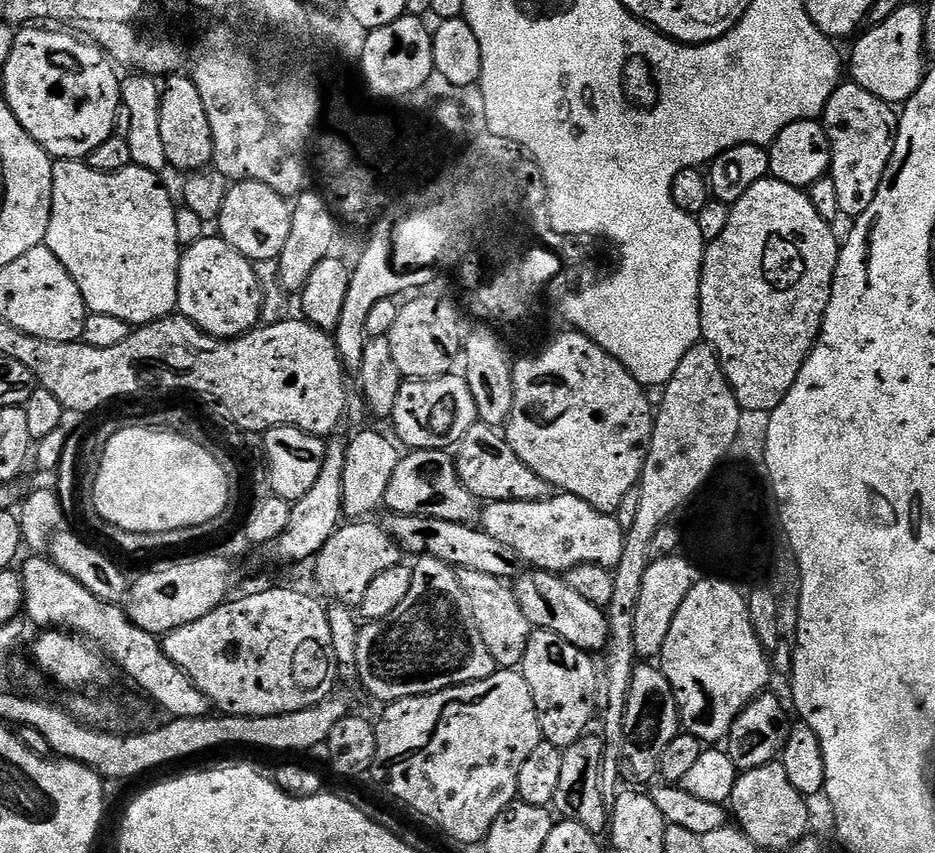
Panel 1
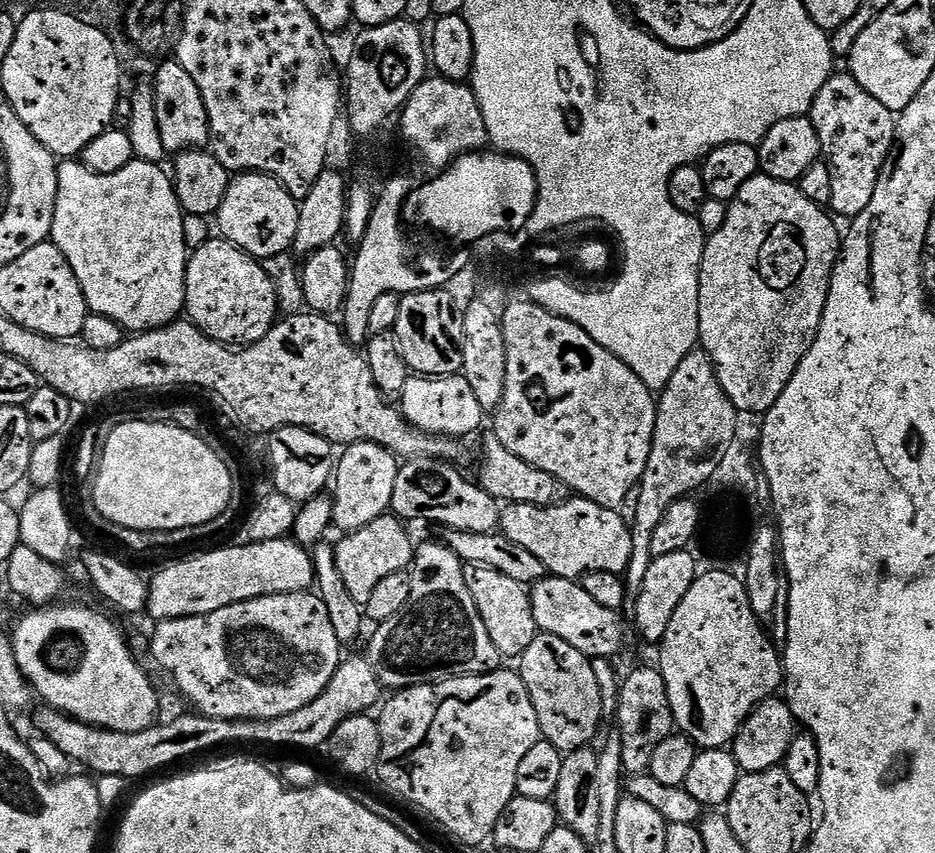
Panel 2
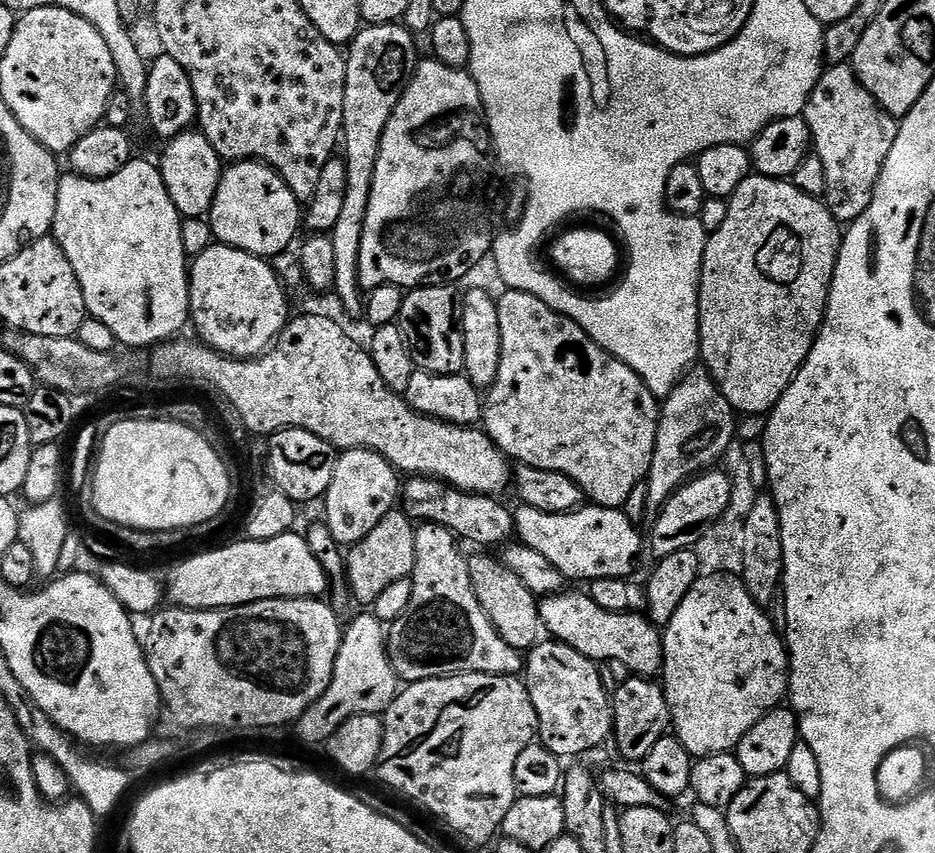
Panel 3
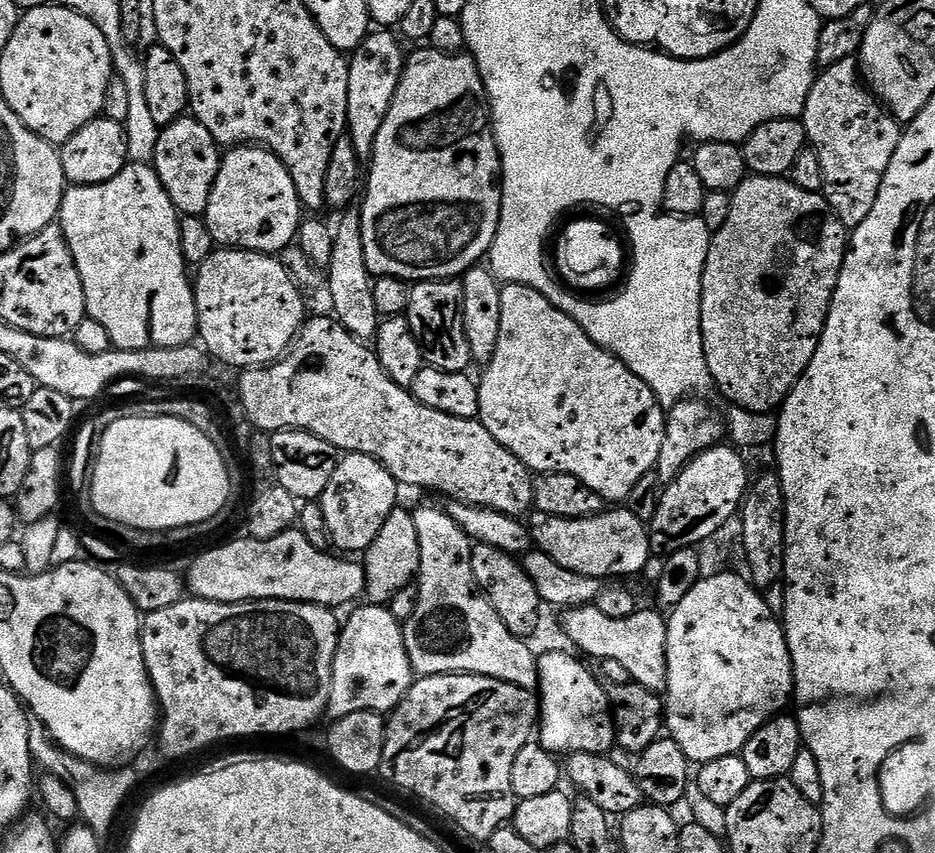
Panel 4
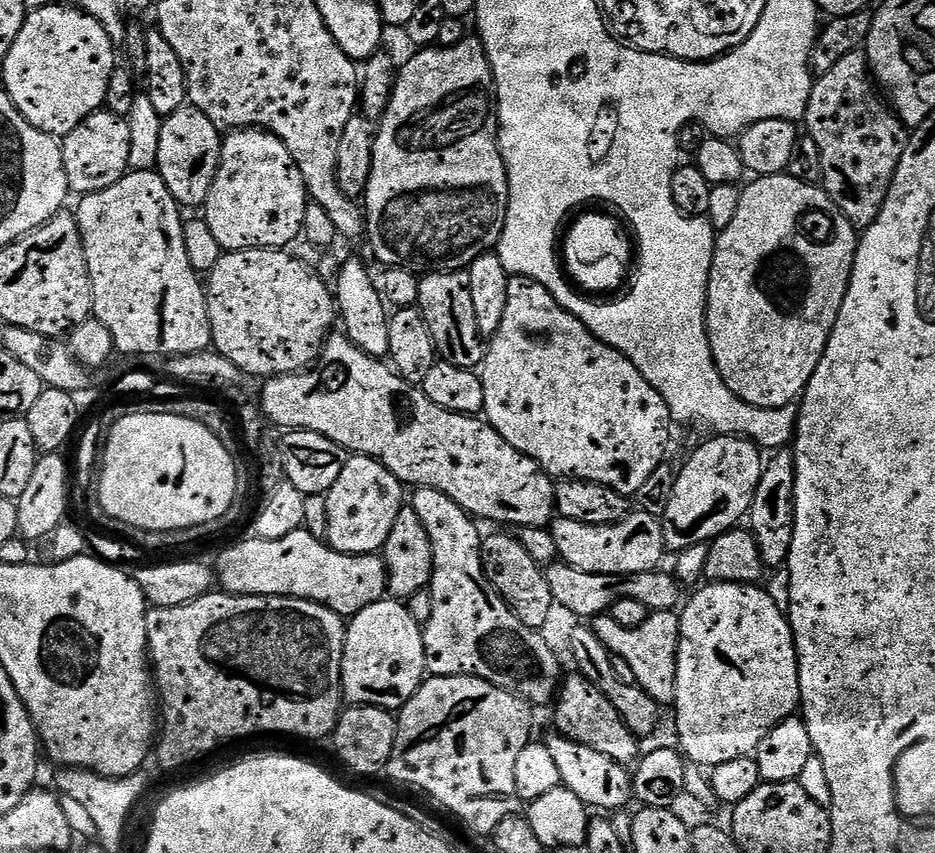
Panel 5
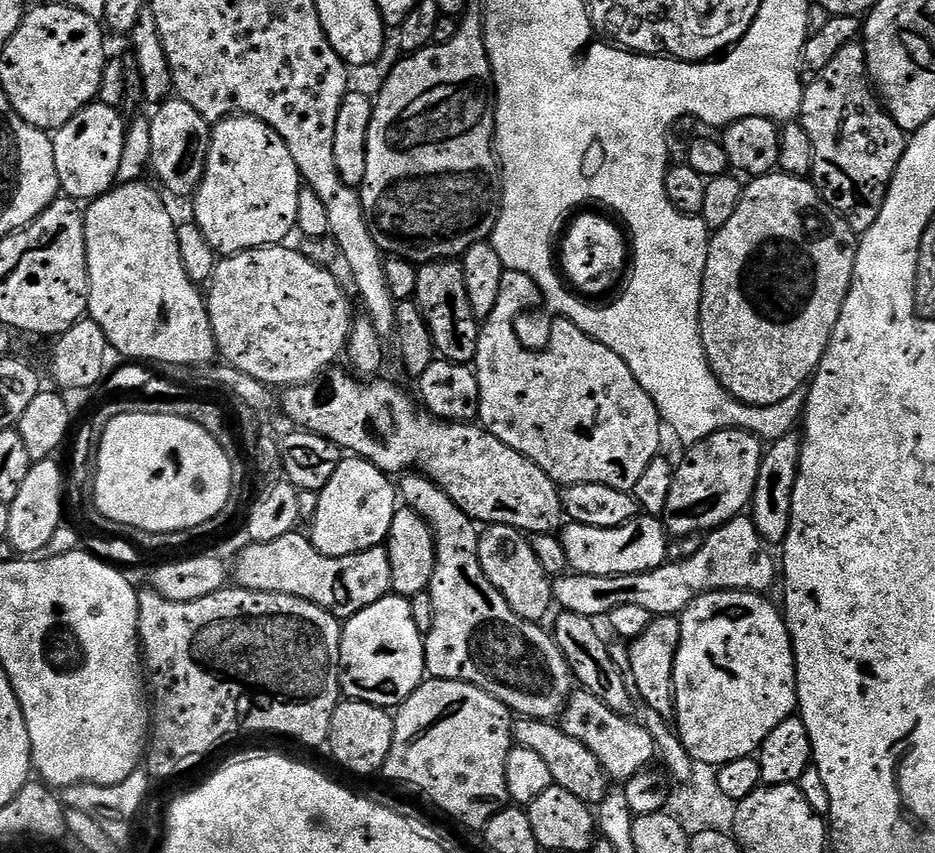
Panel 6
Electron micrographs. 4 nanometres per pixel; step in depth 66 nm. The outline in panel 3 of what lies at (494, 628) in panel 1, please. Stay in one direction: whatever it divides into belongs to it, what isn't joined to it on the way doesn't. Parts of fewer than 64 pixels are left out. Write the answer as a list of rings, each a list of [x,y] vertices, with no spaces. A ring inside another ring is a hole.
[[[495,555],[492,556],[468,556],[468,569],[470,570],[470,582],[474,586],[474,594],[478,594],[478,602],[482,606],[482,610],[486,610],[486,614],[490,618],[490,622],[498,634],[502,638],[506,638],[506,642],[510,646],[514,646],[517,652],[524,654],[536,647],[542,639],[542,625],[540,623],[540,605],[538,597],[530,590],[526,590],[526,582],[522,582],[522,578],[518,578],[518,574],[514,574],[514,570],[510,570]]]

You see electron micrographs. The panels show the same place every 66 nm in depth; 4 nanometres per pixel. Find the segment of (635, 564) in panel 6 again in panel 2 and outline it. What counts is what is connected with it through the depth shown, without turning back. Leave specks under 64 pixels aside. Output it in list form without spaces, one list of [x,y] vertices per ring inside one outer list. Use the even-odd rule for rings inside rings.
[[[565,498],[549,508],[529,504],[510,504],[503,509],[499,531],[510,542],[530,550],[544,564],[545,573],[561,576],[567,580],[579,581],[587,572],[609,572],[620,576],[628,568],[632,557],[632,530],[629,521],[624,520],[615,508],[598,506],[583,498]]]

